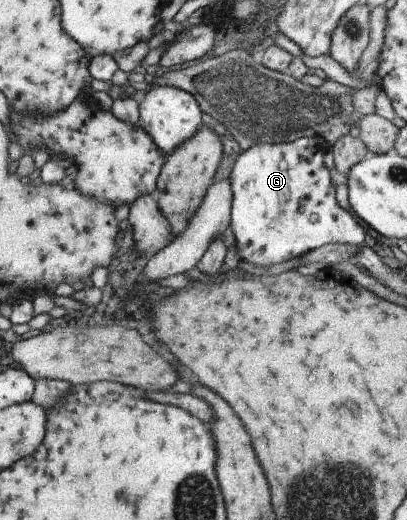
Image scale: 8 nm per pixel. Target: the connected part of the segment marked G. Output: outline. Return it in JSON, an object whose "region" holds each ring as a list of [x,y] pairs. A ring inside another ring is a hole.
{"region":[[[299,137],[289,143],[256,143],[239,153],[230,173],[229,224],[234,235],[234,246],[238,249],[242,260],[268,266],[295,258],[322,245],[356,245],[363,242],[362,228],[334,199],[334,187],[328,175],[329,169],[322,159],[329,148],[323,138]]]}

